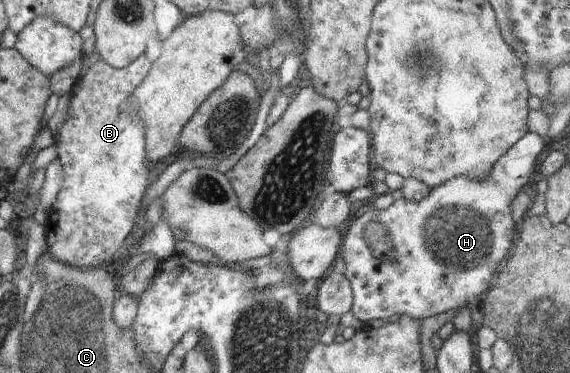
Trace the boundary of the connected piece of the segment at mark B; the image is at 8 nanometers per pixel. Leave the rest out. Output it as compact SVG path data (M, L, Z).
M144 53L124 68L114 68L99 60L72 87L67 118L60 126L55 141L57 155L64 169L64 180L56 202L48 209L44 225L47 251L61 263L80 268L105 266L120 255L123 241L135 227L136 213L150 185L150 165L146 159L145 124L130 100L133 92L147 77L151 66L152 62Z

